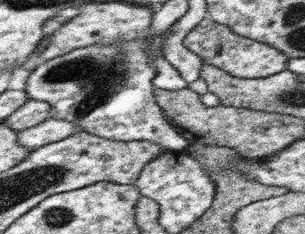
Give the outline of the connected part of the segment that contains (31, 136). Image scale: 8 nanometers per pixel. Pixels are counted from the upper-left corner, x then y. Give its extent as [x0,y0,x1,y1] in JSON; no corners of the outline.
[16,117,79,151]

